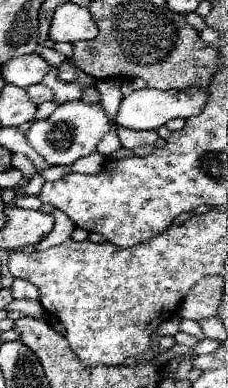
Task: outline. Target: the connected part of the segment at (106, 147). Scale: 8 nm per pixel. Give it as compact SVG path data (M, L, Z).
M117 125L111 127L111 131L107 131L105 139L101 139L101 143L97 145L97 151L101 155L111 155L113 151L117 151L121 147L121 141L117 139Z

